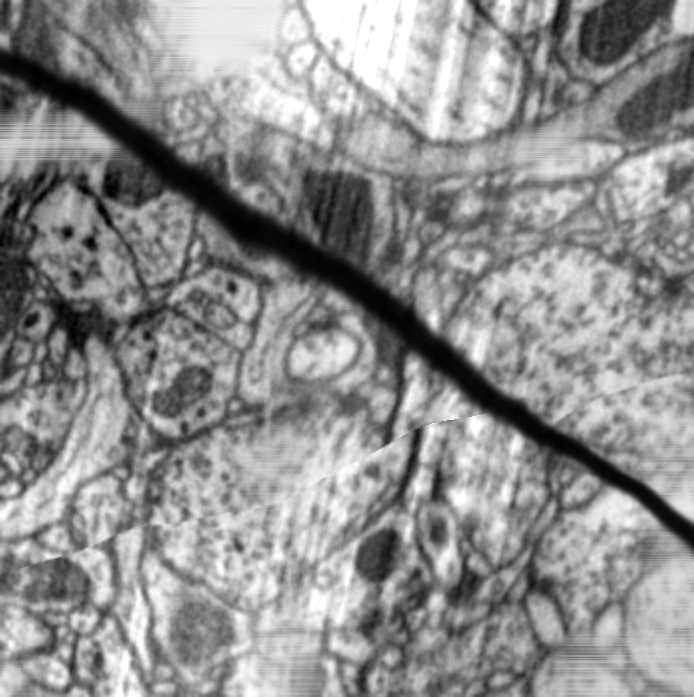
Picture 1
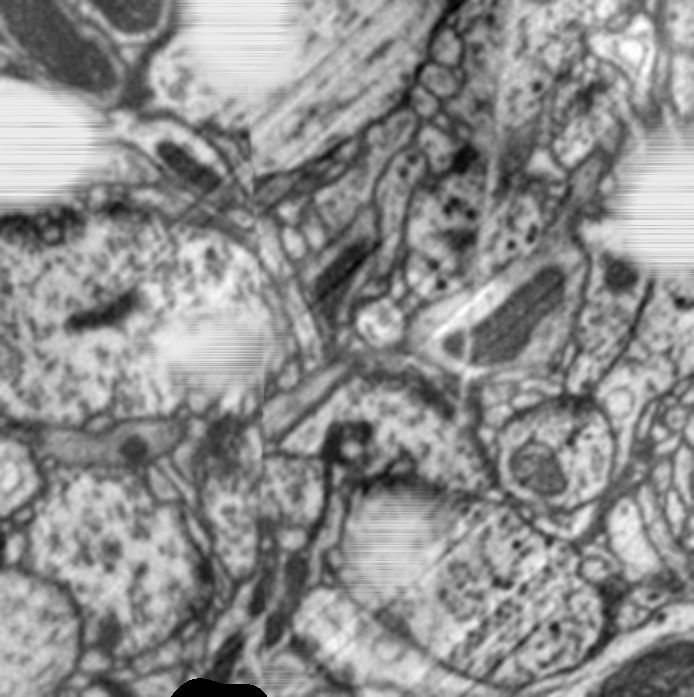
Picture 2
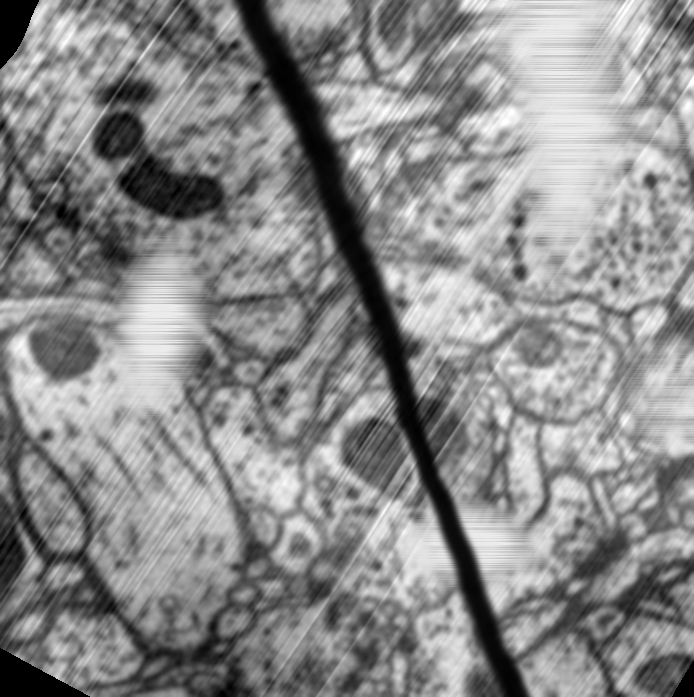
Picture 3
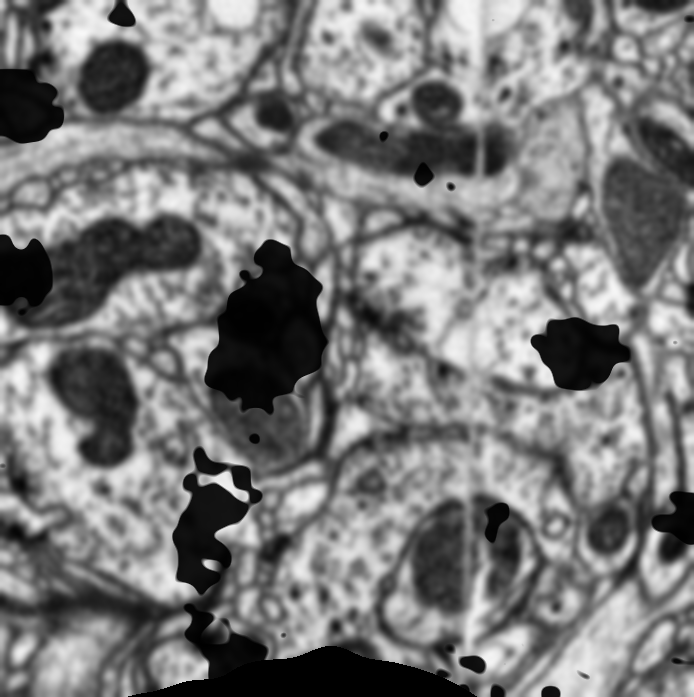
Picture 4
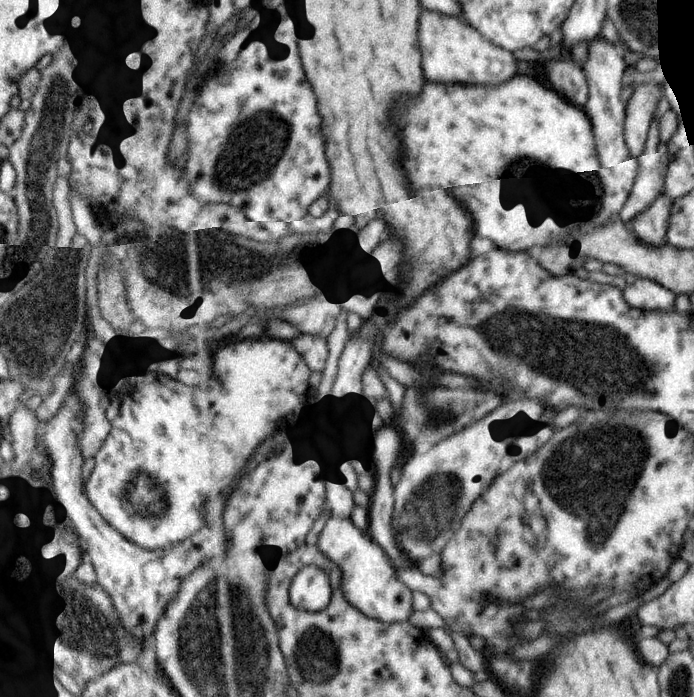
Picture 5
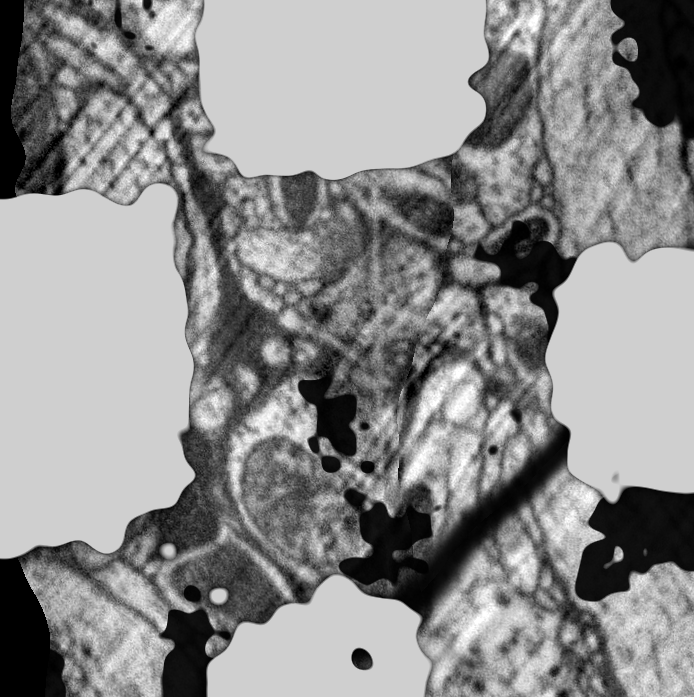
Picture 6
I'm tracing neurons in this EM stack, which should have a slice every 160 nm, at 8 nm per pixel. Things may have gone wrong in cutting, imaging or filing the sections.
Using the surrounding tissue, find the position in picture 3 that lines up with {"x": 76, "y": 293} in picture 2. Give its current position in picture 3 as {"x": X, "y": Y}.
{"x": 121, "y": 166}

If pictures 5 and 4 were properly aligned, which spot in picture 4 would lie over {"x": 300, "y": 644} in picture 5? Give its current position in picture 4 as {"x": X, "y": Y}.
{"x": 396, "y": 536}

